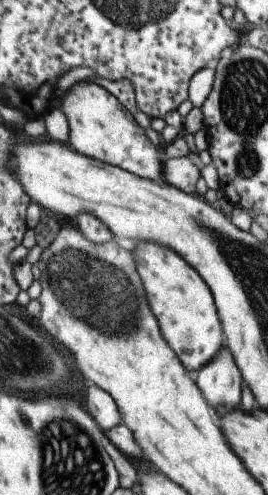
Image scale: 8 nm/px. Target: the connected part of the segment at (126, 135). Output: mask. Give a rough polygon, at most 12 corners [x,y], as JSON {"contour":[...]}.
{"contour":[[79,82],[56,107],[75,152],[153,182],[156,146],[104,88]]}

